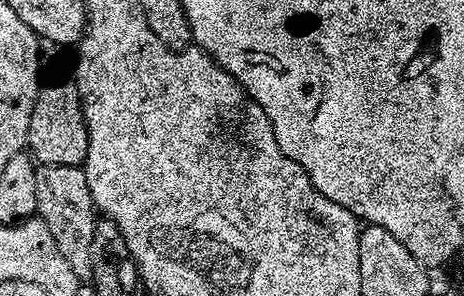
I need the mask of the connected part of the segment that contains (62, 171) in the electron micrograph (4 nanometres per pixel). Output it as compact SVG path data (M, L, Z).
M43 166L36 168L37 217L56 239L57 250L65 258L89 255L95 232L96 207L88 191L85 169L76 166Z

